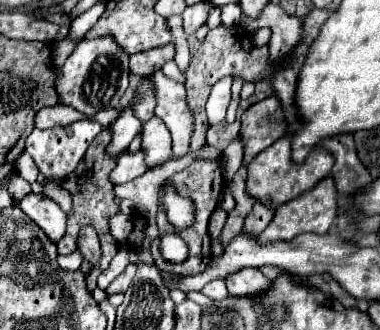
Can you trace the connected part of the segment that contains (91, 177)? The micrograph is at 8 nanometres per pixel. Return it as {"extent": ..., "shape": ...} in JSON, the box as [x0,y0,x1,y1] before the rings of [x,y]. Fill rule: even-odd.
{"extent":[55,128,119,290],"shape":[[[105,128],[95,140],[93,140],[93,168],[85,168],[83,172],[73,172],[61,180],[55,180],[61,188],[65,188],[71,198],[77,198],[81,196],[83,198],[83,206],[75,206],[73,208],[73,214],[69,214],[69,220],[67,220],[67,236],[61,238],[61,242],[56,244],[58,254],[67,255],[77,250],[77,238],[79,238],[79,228],[81,226],[93,226],[99,234],[99,240],[101,240],[101,258],[97,262],[97,266],[91,270],[91,280],[87,280],[87,288],[93,290],[97,286],[97,276],[109,266],[109,262],[113,260],[113,256],[117,254],[119,250],[119,244],[117,240],[109,234],[109,226],[107,226],[107,218],[117,214],[119,212],[119,206],[115,204],[115,194],[113,194],[113,182],[109,180],[109,174],[111,170],[115,168],[117,160],[115,158],[109,158],[107,156],[107,146],[111,142],[111,128]]]}

